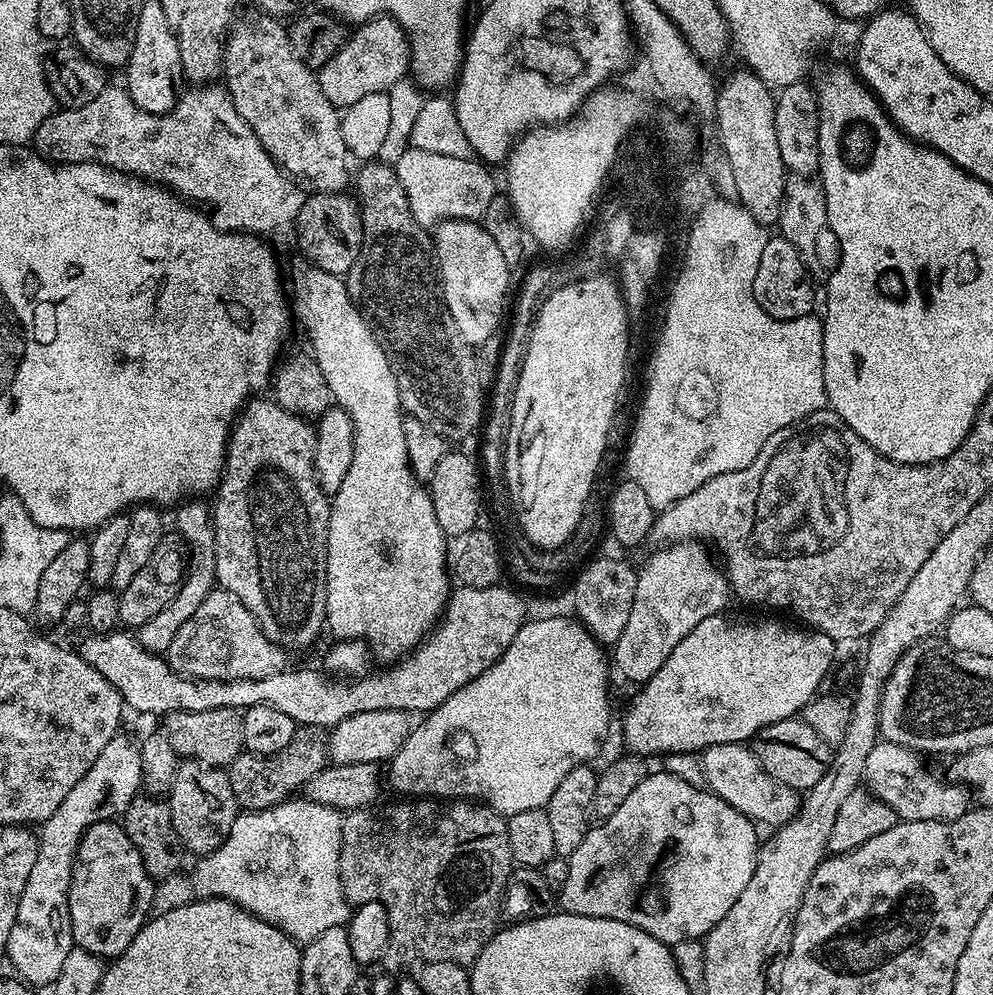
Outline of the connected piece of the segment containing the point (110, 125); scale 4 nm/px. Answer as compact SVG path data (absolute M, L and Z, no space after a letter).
M109 86L105 88L102 94L98 94L98 98L94 98L94 102L86 102L86 106L78 106L77 108L57 110L53 112L50 118L46 118L42 122L42 126L38 126L38 130L36 131L34 137L35 151L52 162L61 160L74 164L105 164L108 168L116 169L117 172L131 174L133 177L143 178L145 181L153 184L159 184L171 190L176 196L183 198L185 201L195 202L197 205L209 204L210 207L216 208L216 213L211 213L211 222L215 228L219 228L222 232L265 234L264 232L272 232L275 228L284 228L287 224L289 227L295 221L299 211L302 210L306 197L305 189L297 181L293 180L291 176L285 174L272 161L270 154L260 145L260 140L254 134L252 127L238 114L231 94L223 87L212 87L216 86L196 86L191 89L193 92L185 91L172 111L167 112L165 116L155 116L138 107L123 87L115 88L115 86Z

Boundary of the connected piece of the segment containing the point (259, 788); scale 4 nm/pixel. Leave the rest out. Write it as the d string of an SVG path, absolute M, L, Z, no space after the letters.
M309 724L297 727L294 738L287 746L282 746L273 756L256 756L250 751L243 751L232 759L227 769L230 786L234 786L234 798L241 809L249 812L261 812L283 804L285 800L295 797L305 784L327 768L330 763L328 754L328 736L325 729L315 728Z

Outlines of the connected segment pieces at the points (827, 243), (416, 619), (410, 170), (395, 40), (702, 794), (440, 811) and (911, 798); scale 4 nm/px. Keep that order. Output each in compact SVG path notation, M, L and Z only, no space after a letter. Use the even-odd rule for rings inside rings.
M789 175L784 181L784 197L778 221L779 235L798 250L802 262L808 267L808 275L817 281L827 281L832 271L840 265L840 247L834 230L828 225L826 194L815 179Z
M301 262L292 268L292 288L290 284L290 296L294 301L294 316L300 319L302 327L308 331L308 340L312 343L310 349L316 364L322 370L322 378L326 378L326 386L330 386L335 403L348 413L353 424L353 457L350 461L350 468L346 471L346 476L342 481L335 495L331 497L330 518L328 519L328 541L326 542L326 621L327 631L333 632L335 639L362 639L371 648L371 655L378 661L395 662L408 655L414 648L420 647L424 637L440 623L440 618L444 614L444 608L448 605L450 595L450 548L446 543L446 537L442 526L438 526L438 518L434 518L434 502L432 493L421 481L416 479L412 473L412 467L408 461L408 451L406 450L406 438L409 433L404 429L406 413L400 407L400 395L398 394L398 382L394 378L394 370L382 350L382 346L372 333L370 325L364 321L364 315L360 313L356 303L350 298L347 283L339 275L327 273L309 262Z
M408 147L394 167L415 220L427 228L446 220L479 221L498 196L493 171L483 161L473 157L447 157Z
M382 15L366 20L349 35L348 41L318 70L322 94L337 110L349 108L354 102L368 100L405 79L410 72L408 36L392 17Z
M653 771L645 780L638 782L638 786L634 786L634 790L626 798L626 802L622 802L622 806L618 806L618 810L614 810L614 814L603 817L597 828L596 825L589 827L586 838L582 838L582 846L578 846L578 850L574 850L574 854L567 857L566 882L558 889L559 907L565 912L572 912L575 916L593 916L594 918L626 922L669 946L684 944L687 940L698 939L697 941L699 941L701 938L707 937L708 932L714 930L714 926L718 926L718 922L722 922L722 918L726 918L730 906L734 906L734 902L738 902L738 894L742 894L742 890L746 890L746 882L750 882L750 878L754 874L756 853L760 851L762 840L761 837L756 837L757 825L753 821L743 816L738 810L734 810L734 806L730 806L714 793L703 787L700 788L695 788L690 781L683 780L682 777L675 776L672 772Z
M404 798L399 802L401 804L381 803L379 806L352 810L344 816L342 846L340 847L340 881L344 897L352 906L359 906L366 902L378 902L386 906L386 914L390 918L390 942L386 946L386 954L382 961L383 967L400 968L403 964L417 963L416 965L419 965L421 962L424 964L454 962L471 966L482 954L482 950L488 944L488 939L498 931L498 925L501 923L499 920L502 920L504 887L514 867L508 837L508 821L487 804L469 802L463 798Z
M881 739L866 754L866 770L863 783L869 792L880 797L890 805L900 820L956 820L969 811L967 787L959 783L947 784L939 780L930 769L924 768L925 757L906 746L898 746L894 742Z

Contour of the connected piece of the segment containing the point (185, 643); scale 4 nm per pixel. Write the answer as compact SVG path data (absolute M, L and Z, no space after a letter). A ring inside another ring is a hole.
M213 590L174 634L166 659L178 675L192 680L257 680L285 671L290 656L266 638L254 614L233 592Z

